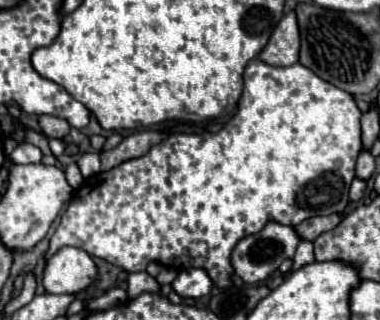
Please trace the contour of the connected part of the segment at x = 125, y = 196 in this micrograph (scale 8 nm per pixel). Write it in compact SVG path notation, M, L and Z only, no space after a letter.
M255 58L245 68L243 80L245 80L245 86L243 86L243 94L241 94L237 112L219 132L215 132L215 134L211 134L211 132L207 132L207 134L171 134L161 144L155 144L147 154L143 154L139 158L125 160L107 172L99 172L99 174L83 180L81 188L77 188L65 214L61 216L61 222L49 242L49 250L47 250L45 258L51 258L63 246L77 246L77 248L89 252L91 256L103 258L105 262L119 266L127 272L143 272L149 262L157 262L161 266L173 268L177 272L187 270L187 268L203 268L211 276L211 280L217 288L227 288L227 286L231 286L231 276L233 276L231 252L241 238L261 232L269 222L297 226L299 222L313 218L313 216L343 214L345 208L349 206L349 186L355 176L355 160L359 156L359 150L363 148L361 124L359 124L361 110L357 108L355 98L351 94L343 92L341 88L327 84L325 80L315 76L309 68L301 66L299 62L293 66L287 66L287 68L275 68L275 66L269 66L269 64L261 62L259 58Z

